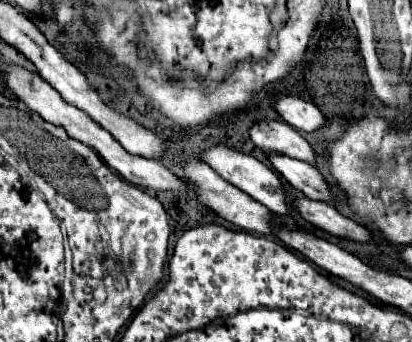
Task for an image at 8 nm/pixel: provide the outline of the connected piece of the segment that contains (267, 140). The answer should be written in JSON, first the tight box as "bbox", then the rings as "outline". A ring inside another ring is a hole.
{"bbox":[251,120,317,164],"outline":[[[261,120],[251,130],[251,140],[257,148],[271,150],[289,158],[299,158],[309,164],[317,164],[317,152],[313,146],[287,122],[281,120]]]}

